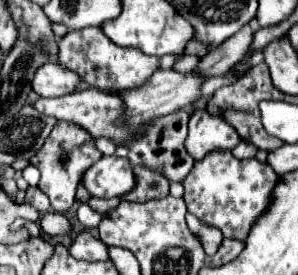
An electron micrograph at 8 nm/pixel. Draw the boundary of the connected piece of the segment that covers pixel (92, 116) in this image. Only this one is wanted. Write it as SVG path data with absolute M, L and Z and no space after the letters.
M97 88L79 90L79 92L73 92L67 96L59 96L59 98L37 98L37 102L33 102L33 108L45 116L55 116L57 120L65 120L65 122L75 122L75 124L83 126L93 138L111 136L115 140L115 144L129 142L135 132L135 130L127 130L123 124L123 102L117 96L97 90Z

